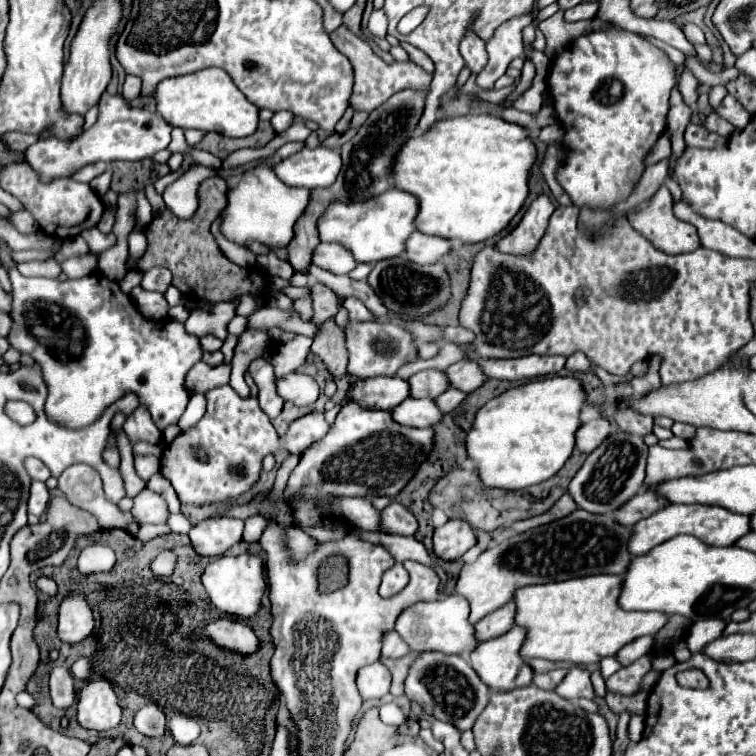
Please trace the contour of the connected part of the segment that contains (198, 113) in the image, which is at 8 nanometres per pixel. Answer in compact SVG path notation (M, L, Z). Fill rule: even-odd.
M204 68L194 74L162 80L156 88L156 110L170 126L218 132L228 138L244 138L254 134L260 112L260 108L250 104L238 86L234 86L230 76L220 68Z

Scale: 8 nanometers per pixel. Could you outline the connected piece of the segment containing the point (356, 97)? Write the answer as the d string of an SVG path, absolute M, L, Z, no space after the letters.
M346 26L336 28L334 34L330 34L330 40L352 62L352 68L354 68L354 92L350 96L350 106L354 108L354 112L372 112L374 108L378 108L382 102L386 102L392 94L396 94L400 90L406 90L406 88L426 90L430 86L432 74L428 74L426 70L422 70L420 66L416 66L410 60L408 62L394 60L392 64L386 64L380 56L374 54L374 50L370 48L368 42L364 42L362 38L352 34Z

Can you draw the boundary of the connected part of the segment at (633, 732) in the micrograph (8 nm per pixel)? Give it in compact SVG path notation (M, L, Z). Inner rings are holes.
M633 715L628 726L628 737L632 742L638 742L642 738L645 728L645 716Z

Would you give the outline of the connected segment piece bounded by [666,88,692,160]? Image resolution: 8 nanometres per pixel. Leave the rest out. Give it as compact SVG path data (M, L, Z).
M674 88L672 96L670 96L670 112L666 116L666 132L670 134L672 158L674 160L686 148L686 144L684 144L684 128L690 122L690 114L692 114L692 110L682 102L682 96L680 96L678 88Z

